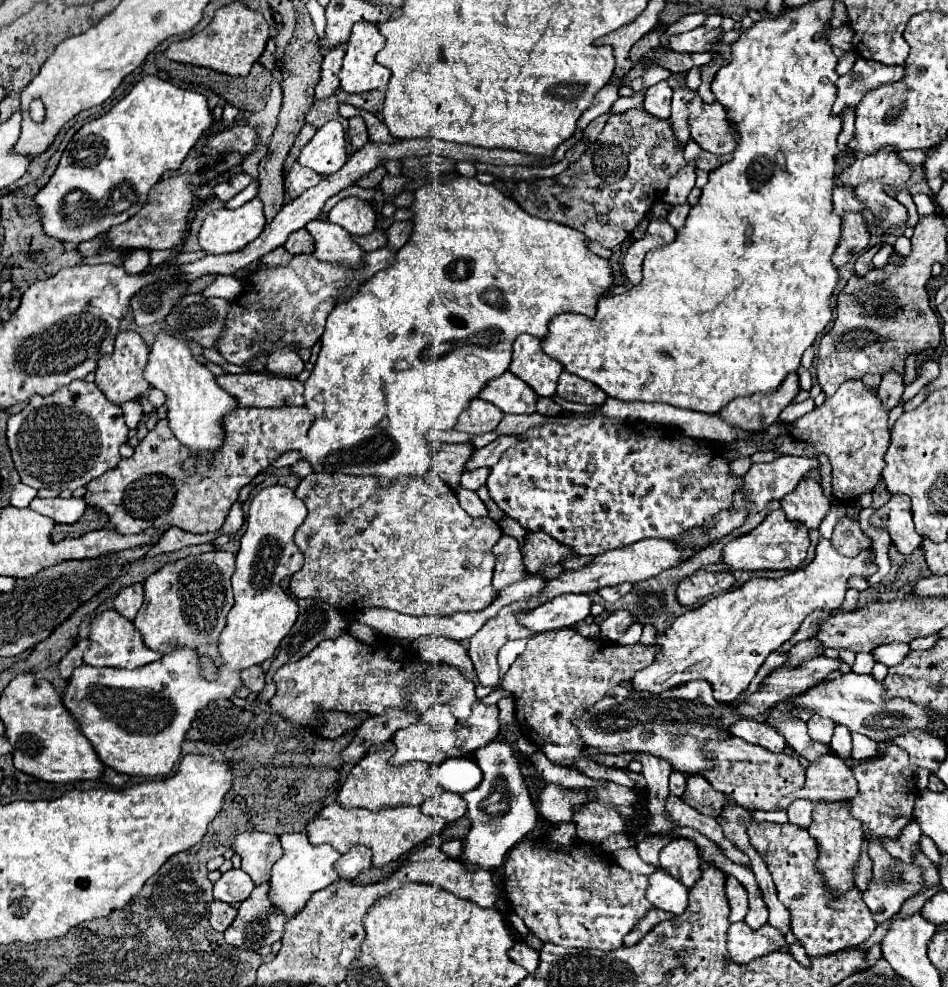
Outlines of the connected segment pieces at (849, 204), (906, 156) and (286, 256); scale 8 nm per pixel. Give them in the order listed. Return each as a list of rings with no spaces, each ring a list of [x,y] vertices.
[[[836,186],[834,188],[834,208],[838,214],[844,212],[862,212],[864,206],[860,206],[860,202],[856,202],[856,194],[854,188],[846,188],[846,186]]]
[[[910,150],[910,152],[902,152],[902,160],[910,162],[910,166],[916,168],[916,166],[920,166],[924,162],[926,154],[928,154],[928,150]]]
[[[280,246],[280,248],[264,254],[260,260],[262,260],[266,266],[280,266],[280,264],[288,264],[288,262],[292,260],[292,254],[286,252],[286,250]]]

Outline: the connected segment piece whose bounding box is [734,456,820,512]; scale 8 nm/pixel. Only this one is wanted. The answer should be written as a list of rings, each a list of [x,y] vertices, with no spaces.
[[[780,456],[770,464],[752,464],[742,476],[744,490],[748,490],[750,496],[746,498],[742,492],[736,492],[734,506],[754,512],[770,500],[782,500],[808,472],[818,468],[818,464],[818,460],[804,456]]]

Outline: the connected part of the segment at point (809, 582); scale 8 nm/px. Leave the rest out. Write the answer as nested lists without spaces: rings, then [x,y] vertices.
[[[820,540],[816,558],[806,568],[776,580],[754,578],[738,590],[724,592],[704,606],[688,610],[656,636],[656,658],[648,668],[632,676],[632,692],[664,692],[700,678],[712,686],[718,702],[734,702],[748,688],[766,656],[780,648],[810,612],[838,610],[844,602],[848,578],[868,578],[876,572],[876,564],[868,564],[866,558],[868,552],[860,552],[856,558],[844,558],[832,550],[830,540]]]

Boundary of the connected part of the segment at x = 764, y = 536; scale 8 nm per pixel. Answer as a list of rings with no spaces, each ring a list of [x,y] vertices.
[[[770,510],[768,516],[748,534],[728,542],[724,546],[724,562],[732,572],[738,570],[794,570],[806,558],[810,546],[808,528],[800,522],[786,520],[784,510]]]

